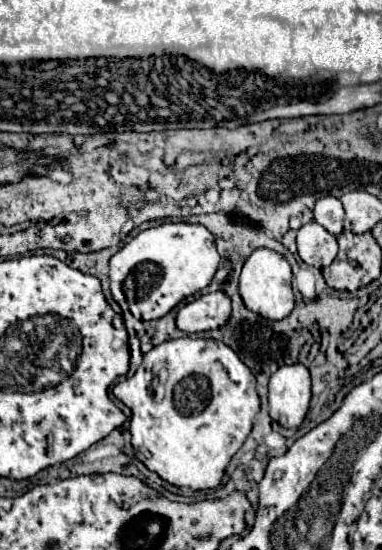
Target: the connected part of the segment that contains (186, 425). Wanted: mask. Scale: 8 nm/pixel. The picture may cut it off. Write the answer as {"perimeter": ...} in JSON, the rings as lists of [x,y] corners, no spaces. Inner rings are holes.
{"perimeter":[[[188,336],[154,346],[144,354],[136,374],[118,382],[112,392],[132,410],[130,434],[136,458],[172,486],[188,486],[192,490],[216,488],[222,482],[226,466],[242,448],[252,430],[252,420],[260,410],[254,374],[244,366],[236,352],[222,342]]]}

